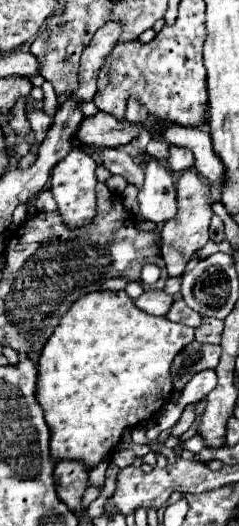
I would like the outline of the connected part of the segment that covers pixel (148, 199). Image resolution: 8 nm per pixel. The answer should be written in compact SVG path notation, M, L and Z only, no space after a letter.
M149 162L145 170L145 182L137 196L139 212L145 220L163 224L177 214L175 184L169 170L159 162Z

